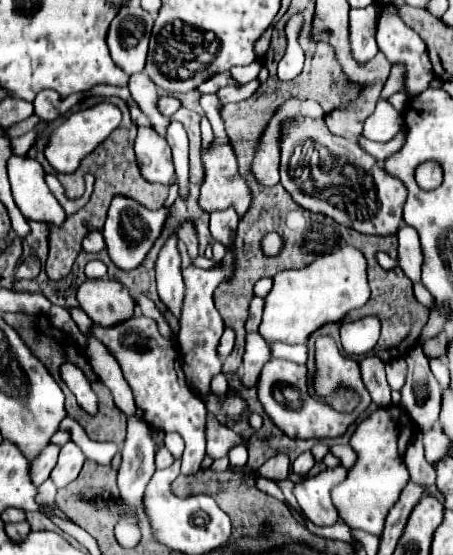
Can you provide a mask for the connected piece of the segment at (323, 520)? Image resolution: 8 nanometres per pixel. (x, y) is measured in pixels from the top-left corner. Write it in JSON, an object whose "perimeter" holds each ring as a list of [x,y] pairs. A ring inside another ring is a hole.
{"perimeter":[[[344,466],[326,468],[320,474],[306,478],[302,484],[296,484],[294,496],[306,514],[316,526],[332,526],[338,522],[338,512],[330,500],[330,488],[340,484],[346,476]]]}

